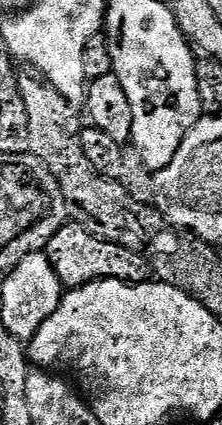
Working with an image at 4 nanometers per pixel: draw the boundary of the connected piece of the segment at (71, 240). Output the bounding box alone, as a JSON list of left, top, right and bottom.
[46,224,151,287]

